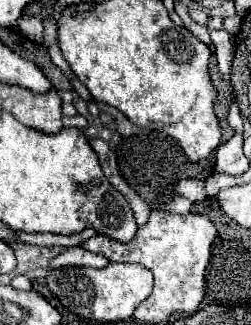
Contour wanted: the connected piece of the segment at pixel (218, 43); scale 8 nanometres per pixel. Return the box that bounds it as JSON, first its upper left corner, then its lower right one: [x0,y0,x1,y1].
[210,30,234,80]

